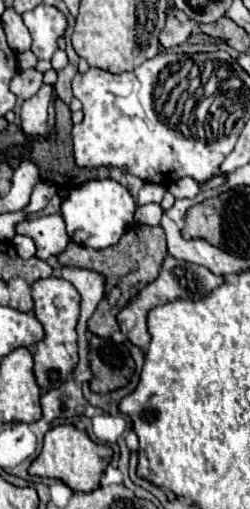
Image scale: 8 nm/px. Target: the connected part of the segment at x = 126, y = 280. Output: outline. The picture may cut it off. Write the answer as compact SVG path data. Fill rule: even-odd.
M135 223L119 239L119 243L111 245L109 249L91 249L91 247L77 245L77 243L69 241L67 249L57 255L57 261L63 267L89 269L89 271L97 271L99 275L105 277L105 297L99 303L99 309L87 321L87 327L89 327L91 333L95 333L99 337L109 337L113 331L119 329L117 321L115 321L117 311L121 311L127 305L127 301L135 293L139 293L139 289L143 289L143 285L151 283L157 277L159 265L163 263L165 255L167 255L167 247L165 247L165 231L163 231L163 227L161 225L149 227L149 225ZM113 307L119 307L119 309L113 309Z

